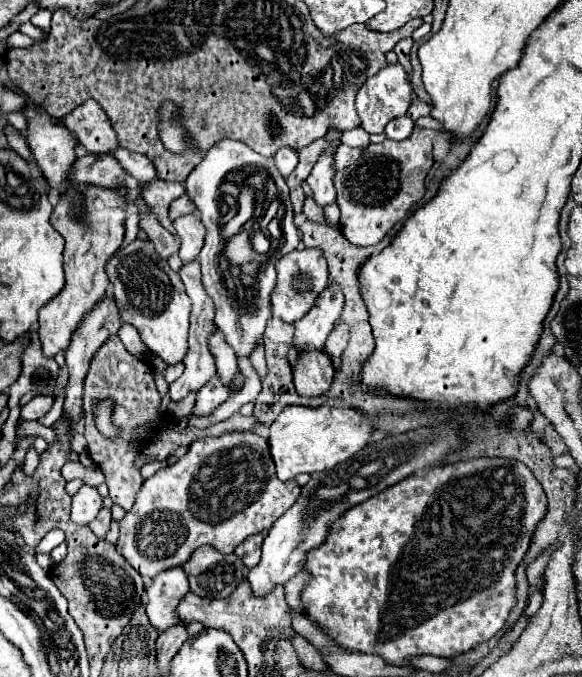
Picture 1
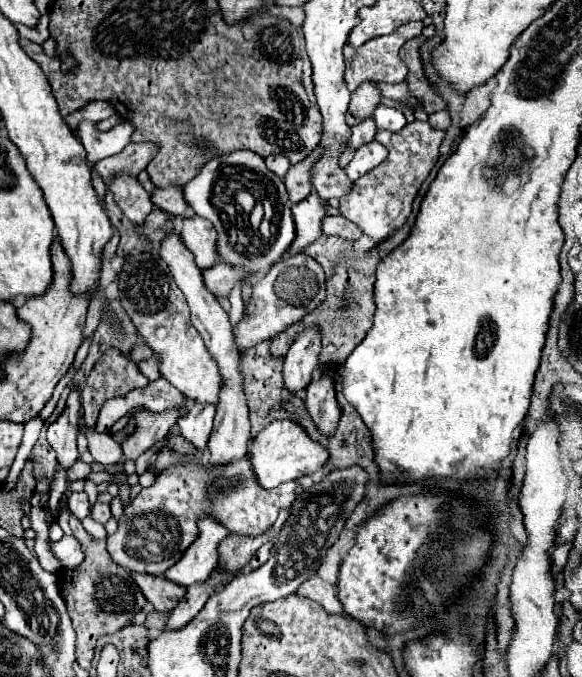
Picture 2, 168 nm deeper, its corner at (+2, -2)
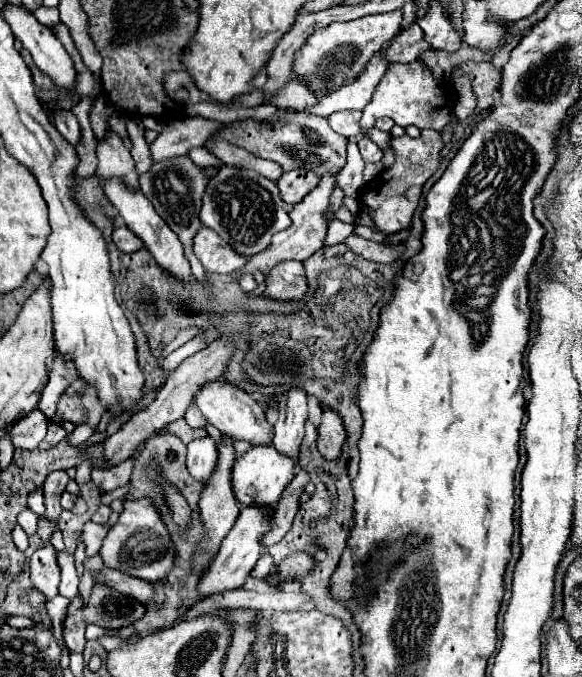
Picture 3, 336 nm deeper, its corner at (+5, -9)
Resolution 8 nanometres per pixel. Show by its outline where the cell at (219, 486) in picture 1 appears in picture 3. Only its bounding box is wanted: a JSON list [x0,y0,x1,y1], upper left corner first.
[101,497,175,583]

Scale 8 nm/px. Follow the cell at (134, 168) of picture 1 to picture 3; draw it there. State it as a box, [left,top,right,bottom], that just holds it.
[53,109,81,145]

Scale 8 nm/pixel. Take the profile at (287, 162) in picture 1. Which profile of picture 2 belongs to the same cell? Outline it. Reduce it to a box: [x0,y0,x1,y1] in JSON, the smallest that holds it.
[264,156,290,176]

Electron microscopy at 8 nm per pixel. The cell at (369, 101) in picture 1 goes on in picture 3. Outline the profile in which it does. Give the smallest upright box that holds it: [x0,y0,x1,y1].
[329,111,361,137]

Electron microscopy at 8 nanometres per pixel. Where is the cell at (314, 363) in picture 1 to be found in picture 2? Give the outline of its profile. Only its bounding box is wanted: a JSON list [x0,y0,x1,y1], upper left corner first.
[306,374,342,436]

